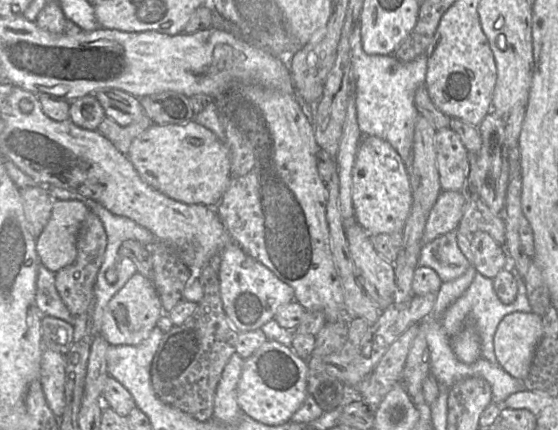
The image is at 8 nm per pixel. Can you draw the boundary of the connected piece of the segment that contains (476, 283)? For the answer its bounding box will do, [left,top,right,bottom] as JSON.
[440,267,532,365]

